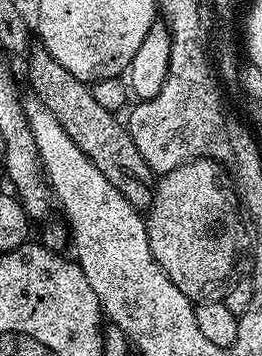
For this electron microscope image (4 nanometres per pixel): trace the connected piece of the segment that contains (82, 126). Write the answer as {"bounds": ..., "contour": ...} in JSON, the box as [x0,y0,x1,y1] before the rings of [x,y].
{"bounds":[26,45,155,209],"contour":[[[34,45],[26,60],[27,80],[32,95],[47,105],[63,130],[71,136],[71,140],[74,140],[80,150],[99,168],[103,176],[123,192],[133,207],[148,209],[153,202],[155,175],[140,155],[139,148],[135,147],[135,142],[131,140],[128,127],[122,121],[120,123],[111,110],[103,108],[95,100],[92,89],[71,75],[44,46]]]}

